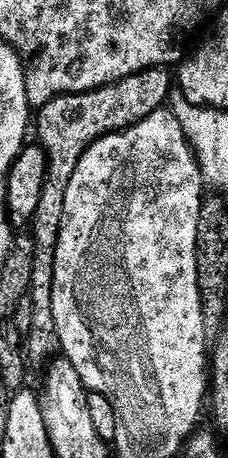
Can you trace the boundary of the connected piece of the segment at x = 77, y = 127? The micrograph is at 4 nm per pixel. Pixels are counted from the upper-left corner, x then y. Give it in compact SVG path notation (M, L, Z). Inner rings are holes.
M164 66L150 68L116 83L95 88L91 92L72 92L69 96L54 96L45 107L38 109L39 139L37 140L47 154L47 174L43 192L40 195L40 209L49 210L49 208L58 209L60 207L69 178L73 178L73 170L77 170L77 162L81 162L81 158L87 153L87 148L91 144L96 144L101 137L109 136L112 132L122 132L124 128L131 128L137 122L149 118L149 114L160 111L168 103L168 96L172 92L173 72L170 67Z

